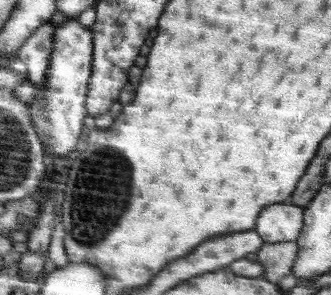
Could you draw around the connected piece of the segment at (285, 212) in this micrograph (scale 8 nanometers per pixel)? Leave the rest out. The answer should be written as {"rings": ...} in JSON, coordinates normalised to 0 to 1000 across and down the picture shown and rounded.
{"rings":[[[861,681],[789,722],[770,783],[801,824],[882,820],[906,803],[918,769],[918,708]]]}

